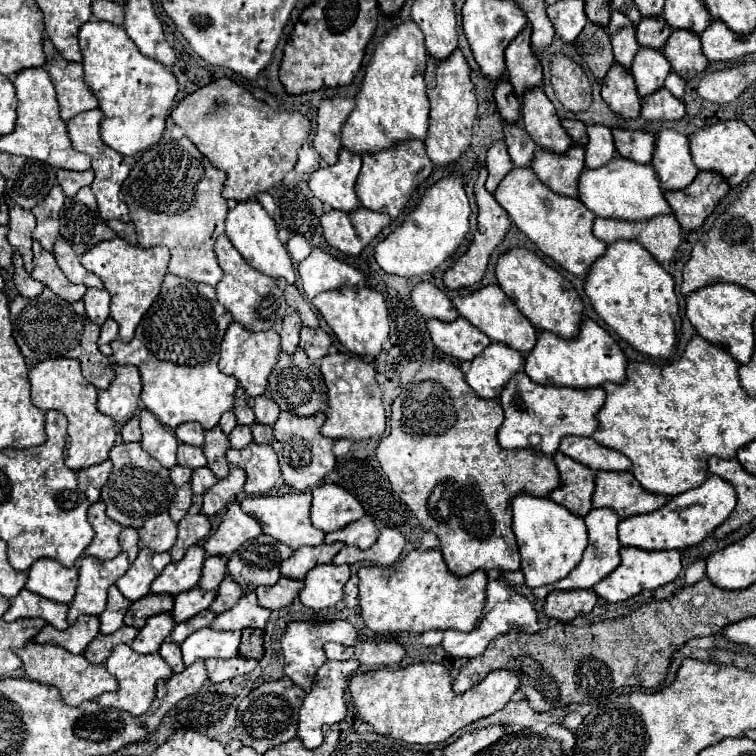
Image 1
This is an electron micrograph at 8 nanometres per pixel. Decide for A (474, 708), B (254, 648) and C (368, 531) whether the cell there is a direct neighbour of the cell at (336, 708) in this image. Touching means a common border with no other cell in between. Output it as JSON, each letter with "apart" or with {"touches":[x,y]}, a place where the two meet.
{"A":{"touches":[348,682]},"B":"apart","C":"apart"}

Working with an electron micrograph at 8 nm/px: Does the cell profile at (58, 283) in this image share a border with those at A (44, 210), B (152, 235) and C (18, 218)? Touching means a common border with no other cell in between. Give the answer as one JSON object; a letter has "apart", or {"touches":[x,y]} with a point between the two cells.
{"A":{"touches":[41,246]},"B":"apart","C":{"touches":[32,256]}}

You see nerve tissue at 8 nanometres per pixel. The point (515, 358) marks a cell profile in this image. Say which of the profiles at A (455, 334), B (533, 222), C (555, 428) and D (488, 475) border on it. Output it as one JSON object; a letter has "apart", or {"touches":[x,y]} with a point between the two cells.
{"A":{"touches":[481,352]},"B":"apart","C":{"touches":[507,381]},"D":{"touches":[475,392]}}

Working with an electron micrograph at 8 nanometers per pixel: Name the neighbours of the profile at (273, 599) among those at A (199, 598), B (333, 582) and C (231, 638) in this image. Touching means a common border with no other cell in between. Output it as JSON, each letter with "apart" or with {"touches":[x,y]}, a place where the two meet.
{"A":"apart","B":{"touches":[300,589]},"C":"apart"}

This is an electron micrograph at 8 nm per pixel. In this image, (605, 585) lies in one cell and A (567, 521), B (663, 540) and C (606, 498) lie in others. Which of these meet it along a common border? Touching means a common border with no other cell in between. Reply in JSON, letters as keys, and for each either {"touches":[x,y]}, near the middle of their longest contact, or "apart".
{"A":"apart","B":{"touches":[652,549]},"C":"apart"}

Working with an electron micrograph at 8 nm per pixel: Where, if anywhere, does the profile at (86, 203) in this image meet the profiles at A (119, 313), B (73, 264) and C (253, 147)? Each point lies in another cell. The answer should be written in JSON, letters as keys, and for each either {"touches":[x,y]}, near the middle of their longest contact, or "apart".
{"A":{"touches":[98,243]},"B":{"touches":[69,245]},"C":"apart"}

